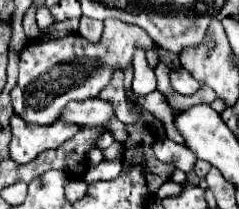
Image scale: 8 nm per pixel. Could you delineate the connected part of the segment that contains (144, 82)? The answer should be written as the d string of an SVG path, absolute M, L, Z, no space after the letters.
M143 48L135 52L135 56L133 56L133 68L135 68L135 78L133 78L133 84L131 84L133 92L135 92L137 96L153 92L153 90L157 88L155 72L153 72L153 68L147 64Z

